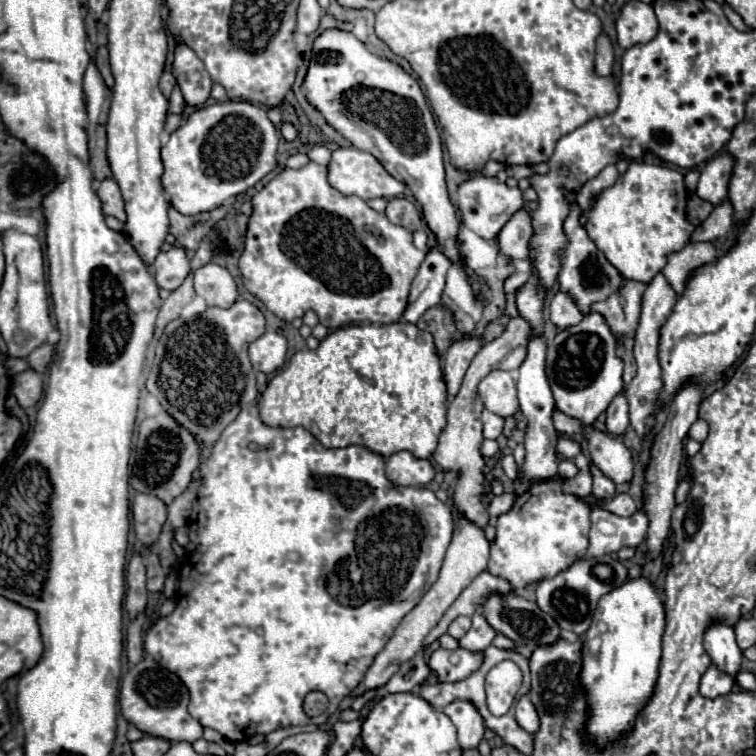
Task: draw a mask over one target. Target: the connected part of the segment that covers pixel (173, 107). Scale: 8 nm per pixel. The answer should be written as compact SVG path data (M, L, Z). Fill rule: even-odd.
M176 85L174 91L172 91L172 95L170 95L170 113L180 113L182 107L184 107L184 97L182 97L180 87Z

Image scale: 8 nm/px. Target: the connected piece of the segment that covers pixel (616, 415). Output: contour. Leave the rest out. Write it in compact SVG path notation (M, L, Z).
M618 393L614 397L614 401L610 403L610 407L606 409L606 431L610 435L624 435L626 429L630 427L630 421L628 421L628 403L626 403L626 397L622 393Z

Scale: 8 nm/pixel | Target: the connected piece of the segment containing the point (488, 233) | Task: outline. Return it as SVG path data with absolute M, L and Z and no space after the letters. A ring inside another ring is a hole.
M474 175L462 181L458 185L456 197L458 197L458 209L462 215L464 227L472 229L476 235L480 235L486 241L496 239L502 227L510 221L510 217L516 211L524 209L526 205L524 191L520 187L508 187L504 181L498 181L498 177L488 177L488 175Z

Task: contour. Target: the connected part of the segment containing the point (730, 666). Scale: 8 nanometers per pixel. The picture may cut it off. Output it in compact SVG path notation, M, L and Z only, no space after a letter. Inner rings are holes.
M712 621L704 633L704 649L712 657L716 667L722 667L728 675L734 675L742 663L742 651L736 643L734 627L720 621Z

